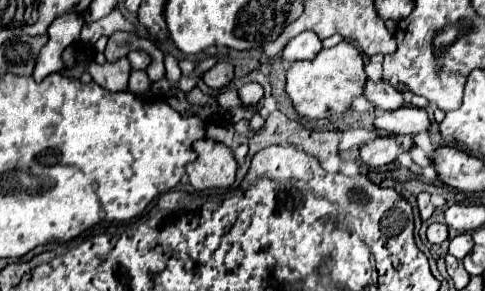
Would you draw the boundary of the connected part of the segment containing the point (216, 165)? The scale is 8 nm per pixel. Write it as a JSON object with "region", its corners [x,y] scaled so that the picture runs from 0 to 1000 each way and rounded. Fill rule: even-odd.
{"region":[[[416,474],[408,495],[400,495],[400,522],[408,543],[384,564],[384,598],[404,653],[466,646],[482,632],[487,550],[466,495]]]}

